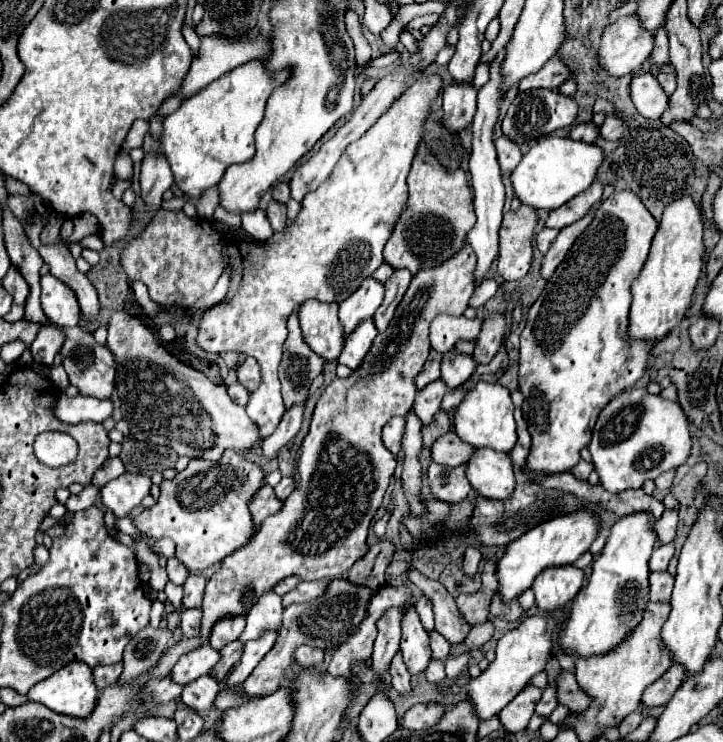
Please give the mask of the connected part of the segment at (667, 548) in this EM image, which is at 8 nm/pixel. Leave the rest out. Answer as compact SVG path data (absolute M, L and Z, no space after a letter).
M673 543L655 547L655 549L653 549L653 555L651 555L651 559L649 559L649 569L651 569L651 571L665 571L667 565L669 565L669 561L671 561L671 557L673 557L673 551L675 551Z

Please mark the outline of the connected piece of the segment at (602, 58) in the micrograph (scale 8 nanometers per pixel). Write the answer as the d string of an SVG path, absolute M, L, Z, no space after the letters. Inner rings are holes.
M627 15L605 29L601 47L597 49L599 65L615 77L631 75L649 59L653 47L655 33L643 29L637 15Z

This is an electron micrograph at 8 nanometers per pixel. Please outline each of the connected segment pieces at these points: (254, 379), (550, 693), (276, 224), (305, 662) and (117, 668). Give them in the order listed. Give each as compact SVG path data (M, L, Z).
M247 357L245 363L237 369L239 383L245 385L249 391L255 391L261 385L261 367L253 357Z
M549 685L549 687L543 689L543 697L541 697L541 701L537 703L535 713L537 713L539 717L547 717L557 705L559 705L559 701L557 701L557 689L555 689L555 685Z
M271 201L269 207L267 207L267 217L269 217L269 223L271 223L271 227L273 227L275 233L285 231L285 227L287 227L285 205L281 205L281 203L277 203L277 201Z
M299 647L295 651L295 661L303 667L303 669L313 669L319 667L323 663L323 651L321 649L313 649L313 647Z
M117 663L117 665L97 665L95 669L93 669L93 675L95 675L95 685L97 685L97 689L99 691L103 691L107 685L111 685L111 683L115 683L117 679L119 679L119 675L121 675L121 669L123 669L123 663Z

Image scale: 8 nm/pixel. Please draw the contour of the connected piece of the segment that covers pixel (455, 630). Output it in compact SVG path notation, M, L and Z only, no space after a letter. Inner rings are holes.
M415 569L409 571L409 579L433 601L433 607L437 611L435 613L435 631L441 633L451 645L461 643L471 627L461 617L461 613L455 605L455 599L447 593L447 589L439 581L427 579L423 573L419 573Z

